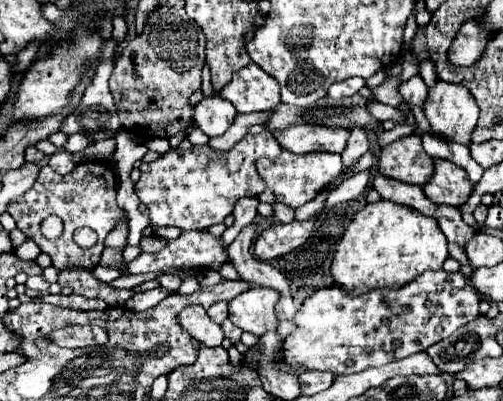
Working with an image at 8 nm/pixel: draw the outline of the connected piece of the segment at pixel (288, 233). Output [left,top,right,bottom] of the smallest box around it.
[252,221,314,261]

